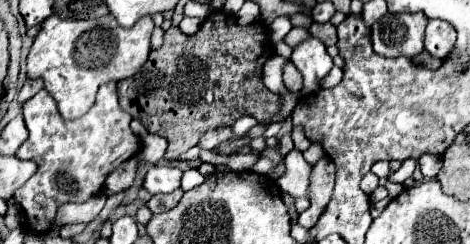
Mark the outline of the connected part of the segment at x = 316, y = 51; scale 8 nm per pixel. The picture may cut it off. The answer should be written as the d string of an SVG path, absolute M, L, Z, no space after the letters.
M308 38L294 48L292 64L304 76L304 86L300 94L308 96L316 90L322 90L322 80L332 68L332 58L328 56L326 46L318 38Z

